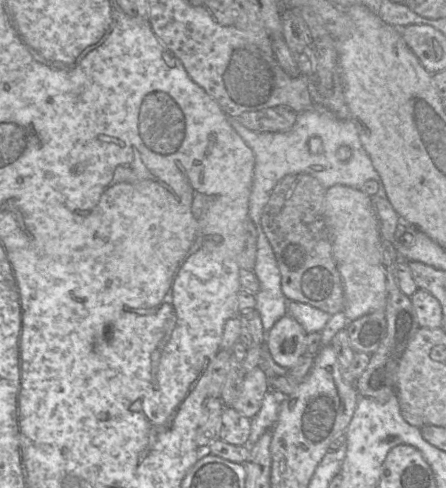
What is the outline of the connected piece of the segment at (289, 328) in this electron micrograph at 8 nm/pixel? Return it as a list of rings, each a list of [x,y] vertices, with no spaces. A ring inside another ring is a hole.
[[[289,314],[280,318],[266,334],[266,346],[273,360],[292,368],[304,354],[306,332]]]

